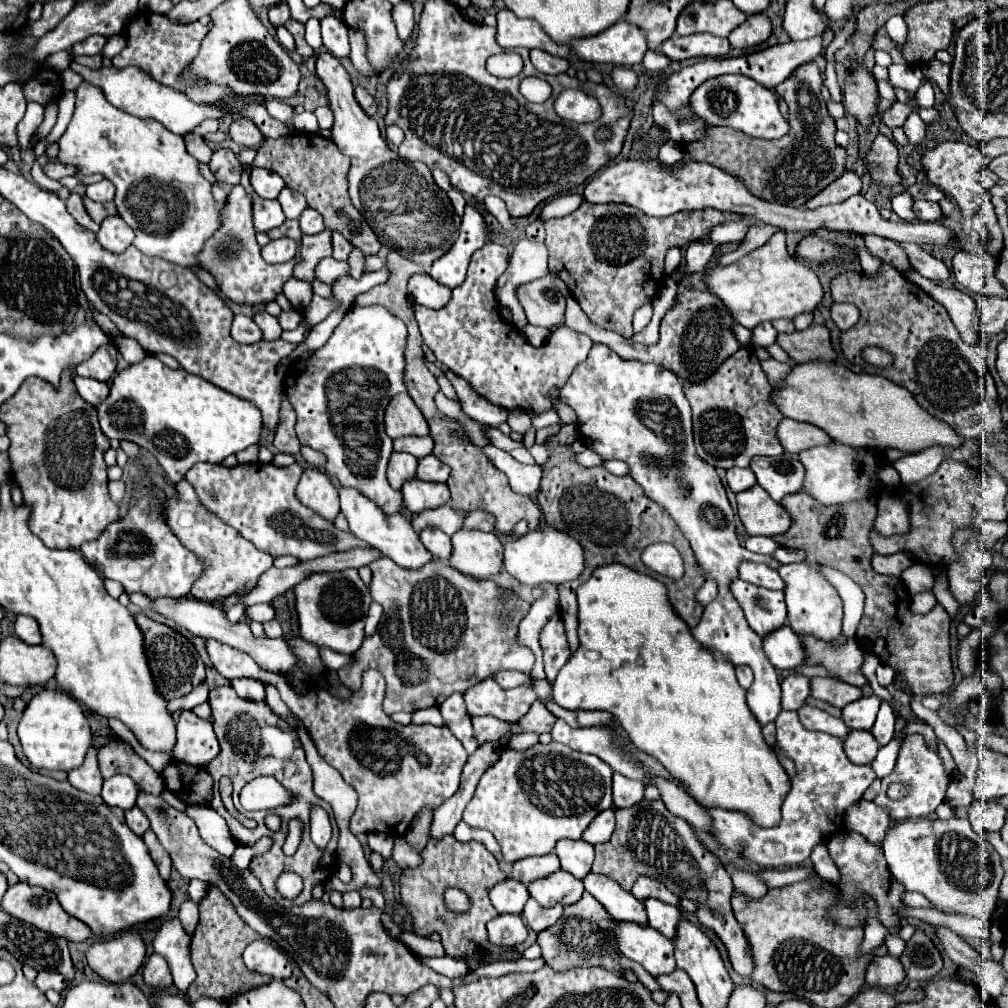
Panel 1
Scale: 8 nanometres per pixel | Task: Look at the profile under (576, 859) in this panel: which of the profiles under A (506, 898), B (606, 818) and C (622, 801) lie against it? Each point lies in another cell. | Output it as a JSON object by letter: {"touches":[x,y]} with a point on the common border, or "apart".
{"A":"apart","B":{"touches":[587,841]},"C":"apart"}

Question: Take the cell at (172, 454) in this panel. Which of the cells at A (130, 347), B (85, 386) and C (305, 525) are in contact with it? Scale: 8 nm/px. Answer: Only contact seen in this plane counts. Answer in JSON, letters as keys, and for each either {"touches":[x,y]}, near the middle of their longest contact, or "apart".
{"A":{"touches":[138,361]},"B":{"touches":[105,398]},"C":{"touches":[199,462]}}

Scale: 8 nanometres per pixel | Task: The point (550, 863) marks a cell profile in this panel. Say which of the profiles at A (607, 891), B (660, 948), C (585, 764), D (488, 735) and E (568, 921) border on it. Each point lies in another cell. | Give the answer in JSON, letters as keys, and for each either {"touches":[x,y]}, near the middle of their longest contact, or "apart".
{"A":"apart","B":"apart","C":{"touches":[531,855]},"D":"apart","E":"apart"}

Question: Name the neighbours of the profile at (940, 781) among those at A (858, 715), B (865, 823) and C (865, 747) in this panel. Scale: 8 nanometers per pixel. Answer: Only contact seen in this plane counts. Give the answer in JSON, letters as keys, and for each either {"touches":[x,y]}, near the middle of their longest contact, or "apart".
{"A":"apart","B":{"touches":[882,807]},"C":"apart"}

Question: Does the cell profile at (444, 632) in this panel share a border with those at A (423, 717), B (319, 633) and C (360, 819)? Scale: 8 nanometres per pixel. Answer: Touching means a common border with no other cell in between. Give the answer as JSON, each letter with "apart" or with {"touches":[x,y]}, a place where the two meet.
{"A":{"touches":[424,708]},"B":{"touches":[370,593]},"C":{"touches":[384,689]}}

